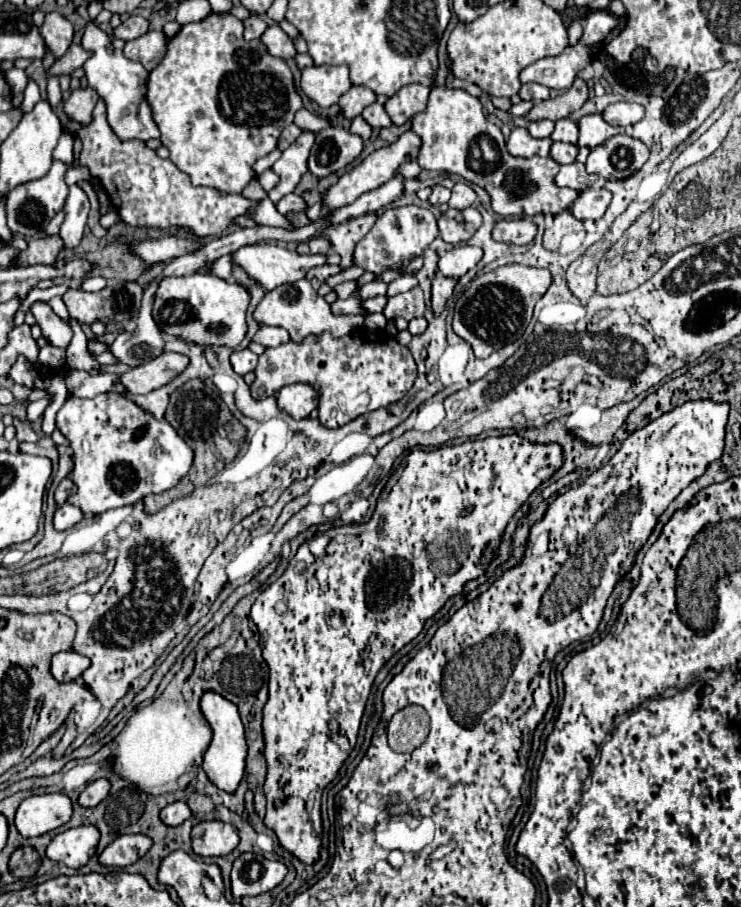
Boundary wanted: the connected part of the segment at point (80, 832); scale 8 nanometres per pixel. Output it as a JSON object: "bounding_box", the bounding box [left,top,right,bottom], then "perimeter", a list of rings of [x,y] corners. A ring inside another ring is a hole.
{"bounding_box":[46,826,100,868],"perimeter":[[[94,826],[70,828],[52,838],[46,854],[50,860],[64,862],[68,868],[80,868],[96,854],[98,840],[100,832]]]}

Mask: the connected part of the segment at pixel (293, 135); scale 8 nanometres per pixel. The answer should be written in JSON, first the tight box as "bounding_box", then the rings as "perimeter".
{"bounding_box":[278,124,302,150],"perimeter":[[[290,124],[290,126],[286,126],[284,130],[282,130],[282,134],[280,134],[280,140],[278,140],[278,150],[286,150],[298,136],[302,134],[302,130],[296,126],[296,124]]]}

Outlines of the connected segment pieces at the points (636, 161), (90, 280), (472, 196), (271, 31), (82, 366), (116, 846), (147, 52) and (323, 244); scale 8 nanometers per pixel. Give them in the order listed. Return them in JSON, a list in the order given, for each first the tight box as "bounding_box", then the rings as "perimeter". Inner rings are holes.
[{"bounding_box":[586,134,650,180],"perimeter":[[[616,134],[604,144],[592,148],[586,160],[586,170],[606,180],[624,180],[638,172],[648,156],[650,152],[644,142],[628,134]]]},{"bounding_box":[82,276,106,292],"perimeter":[[[86,276],[86,278],[82,280],[82,288],[84,288],[86,292],[100,292],[104,286],[106,286],[106,280],[100,278],[100,276]]]},{"bounding_box":[448,182,476,210],"perimeter":[[[456,182],[454,188],[452,188],[452,198],[448,200],[448,206],[450,206],[450,208],[458,208],[458,210],[462,210],[462,208],[472,206],[474,200],[476,200],[476,192],[474,192],[468,184],[464,184],[464,182]]]},{"bounding_box":[260,24,296,60],"perimeter":[[[278,24],[268,26],[260,40],[262,40],[262,44],[268,48],[268,52],[270,52],[272,56],[278,56],[278,58],[284,58],[284,60],[296,56],[294,42],[280,30]]]},{"bounding_box":[66,324,118,374],"perimeter":[[[70,324],[70,326],[74,330],[74,338],[72,338],[70,346],[66,348],[66,362],[74,370],[86,370],[90,374],[100,374],[100,370],[98,370],[100,364],[118,364],[118,360],[114,360],[114,356],[108,352],[102,352],[92,358],[92,354],[86,350],[86,336],[84,336],[80,324]]]},{"bounding_box":[100,834,152,866],"perimeter":[[[124,834],[116,838],[110,846],[100,854],[100,864],[104,866],[128,866],[142,858],[152,846],[152,840],[146,834]]]},{"bounding_box":[124,30,168,72],"perimeter":[[[152,30],[136,40],[126,42],[124,56],[136,62],[142,62],[142,66],[150,72],[162,62],[162,56],[166,54],[166,44],[168,44],[166,36],[162,32]]]},{"bounding_box":[296,236,332,254],"perimeter":[[[316,236],[316,238],[310,238],[308,242],[298,244],[296,250],[300,254],[326,254],[330,248],[332,248],[332,244],[324,236]]]}]

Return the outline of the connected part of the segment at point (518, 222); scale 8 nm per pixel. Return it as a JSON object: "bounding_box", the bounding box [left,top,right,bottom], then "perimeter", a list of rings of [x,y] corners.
{"bounding_box":[492,218,536,246],"perimeter":[[[516,218],[516,220],[498,220],[492,238],[510,246],[524,246],[530,244],[536,236],[536,226],[530,218]]]}

